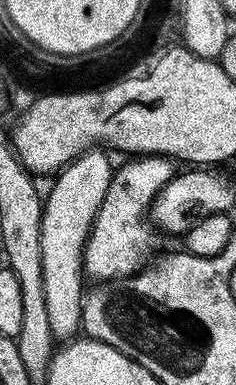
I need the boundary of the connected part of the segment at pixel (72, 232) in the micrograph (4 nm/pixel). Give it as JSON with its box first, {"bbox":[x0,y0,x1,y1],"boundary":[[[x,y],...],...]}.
{"bbox":[41,148,114,339],"boundary":[[[103,148],[89,149],[55,174],[56,182],[46,193],[41,215],[42,287],[53,338],[72,339],[81,332],[80,306],[86,296],[84,245],[92,234],[92,224],[106,199],[114,164]]]}

